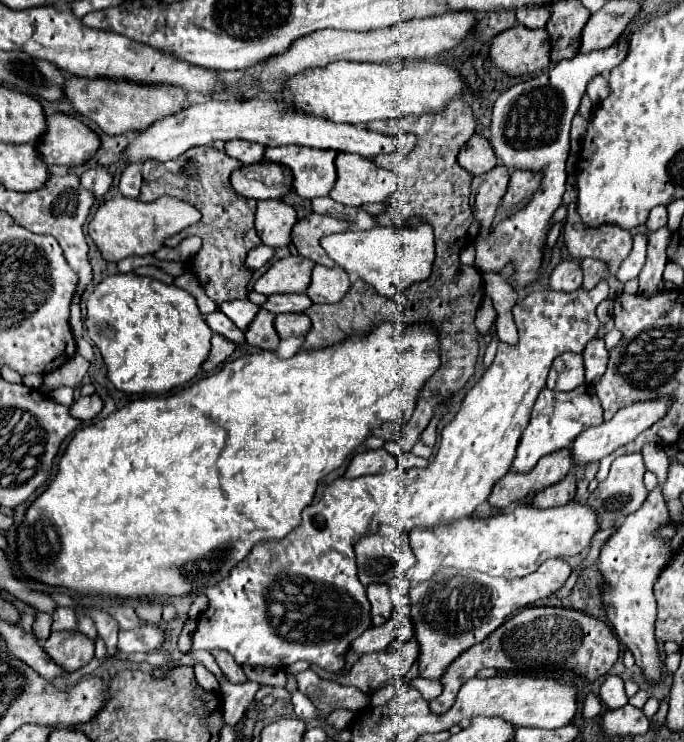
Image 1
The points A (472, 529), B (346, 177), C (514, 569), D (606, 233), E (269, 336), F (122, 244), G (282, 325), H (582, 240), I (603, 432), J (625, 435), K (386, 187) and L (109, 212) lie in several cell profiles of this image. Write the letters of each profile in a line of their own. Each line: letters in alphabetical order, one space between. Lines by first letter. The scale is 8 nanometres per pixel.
A C
B K
D H
E
F L
G
I J

